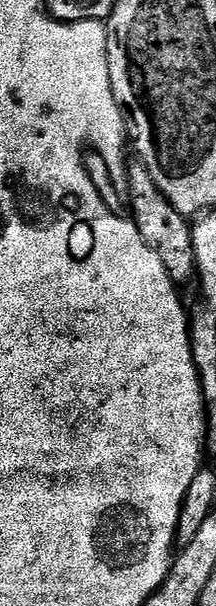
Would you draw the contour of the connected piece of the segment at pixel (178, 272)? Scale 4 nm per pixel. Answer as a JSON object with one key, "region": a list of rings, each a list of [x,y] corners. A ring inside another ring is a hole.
{"region":[[[136,162],[127,167],[128,208],[137,230],[144,236],[145,242],[164,264],[169,278],[175,285],[182,286],[195,279],[195,256],[191,248],[191,225],[185,215],[176,212],[170,201],[156,188],[146,166]]]}

